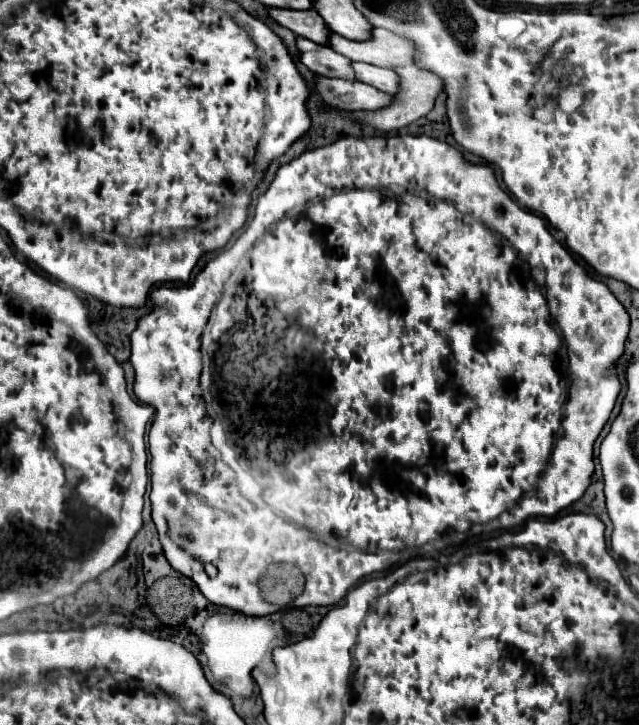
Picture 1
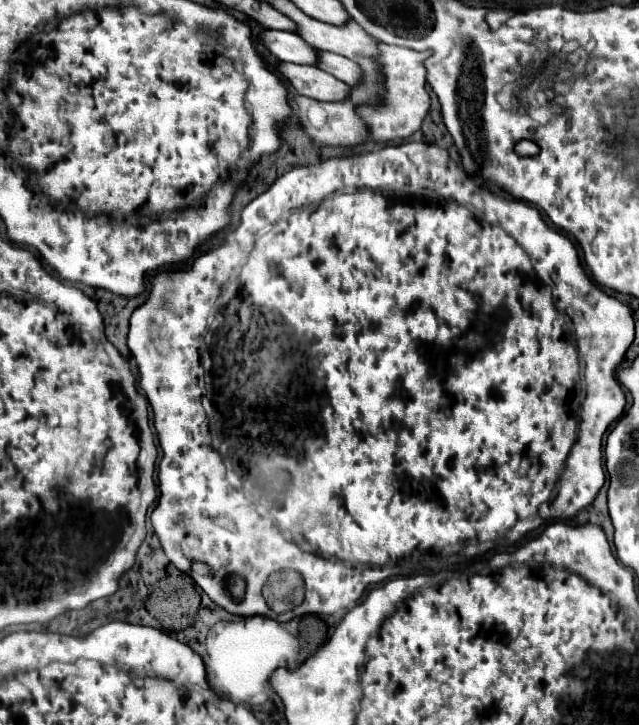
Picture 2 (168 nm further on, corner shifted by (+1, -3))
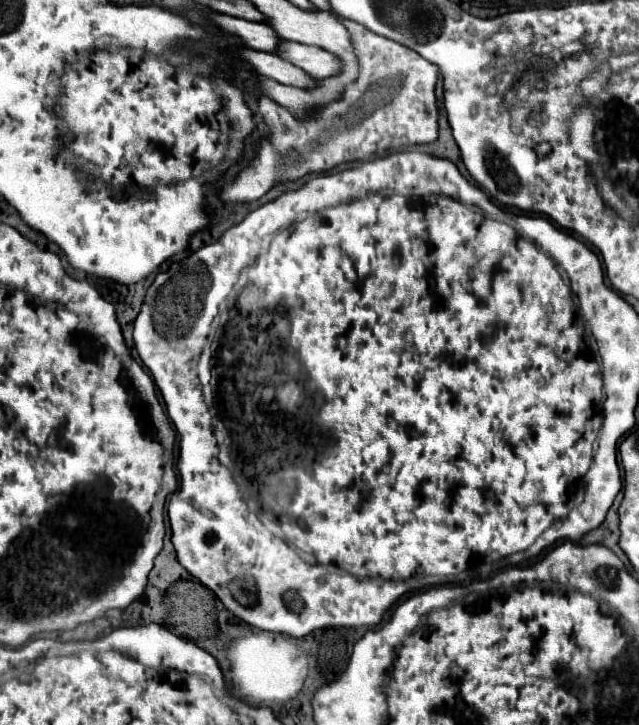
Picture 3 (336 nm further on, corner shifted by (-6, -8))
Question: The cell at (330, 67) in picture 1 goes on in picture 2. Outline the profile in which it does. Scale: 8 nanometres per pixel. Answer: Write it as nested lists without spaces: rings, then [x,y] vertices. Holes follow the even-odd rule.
[[[265,31],[263,43],[281,61],[289,61],[289,63],[297,63],[297,65],[317,65],[317,61],[319,61],[317,49],[311,47],[309,43],[305,43],[297,33]]]

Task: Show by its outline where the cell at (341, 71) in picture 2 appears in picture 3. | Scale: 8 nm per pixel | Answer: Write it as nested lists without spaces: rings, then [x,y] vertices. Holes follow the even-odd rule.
[[[280,40],[276,54],[292,62],[294,66],[302,68],[304,72],[308,72],[312,78],[328,78],[340,72],[338,58],[330,56],[326,50],[316,48],[316,46],[306,46],[292,40],[286,40],[286,42]]]

